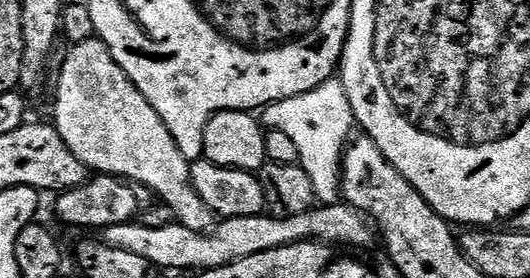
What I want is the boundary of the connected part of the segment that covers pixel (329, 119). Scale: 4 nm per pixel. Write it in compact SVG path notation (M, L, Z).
M332 76L316 90L272 102L262 111L261 122L267 130L285 132L285 136L291 137L299 153L298 165L303 166L305 172L309 172L309 180L313 180L316 203L325 206L340 205L343 152L352 137L351 129L354 131L357 126L342 81Z

